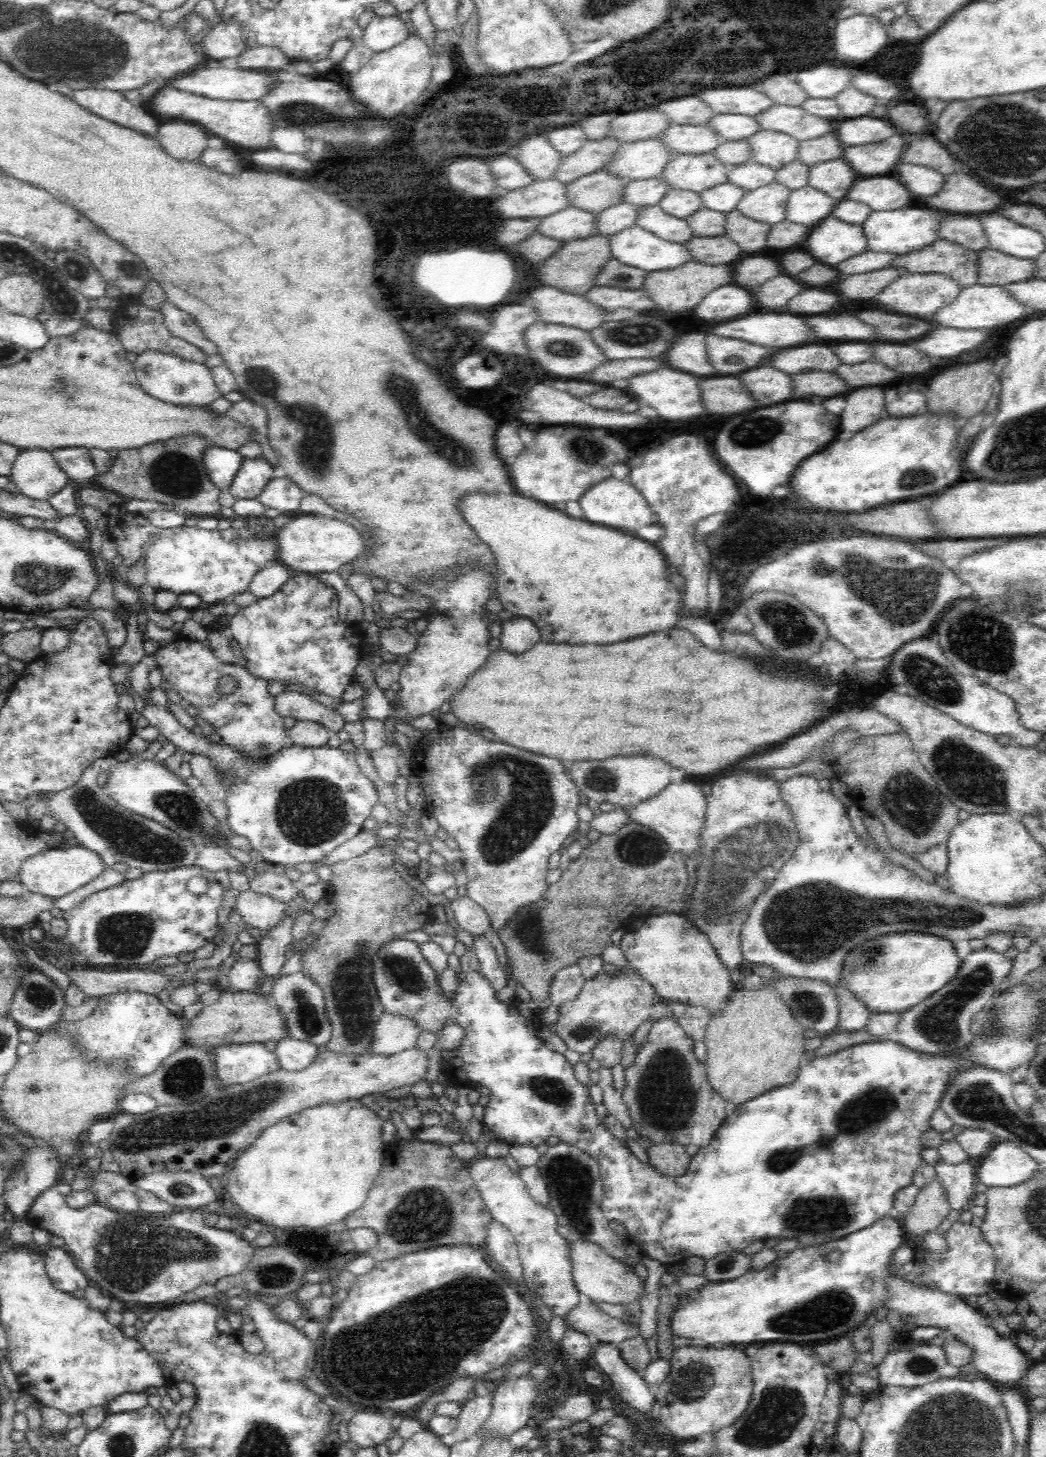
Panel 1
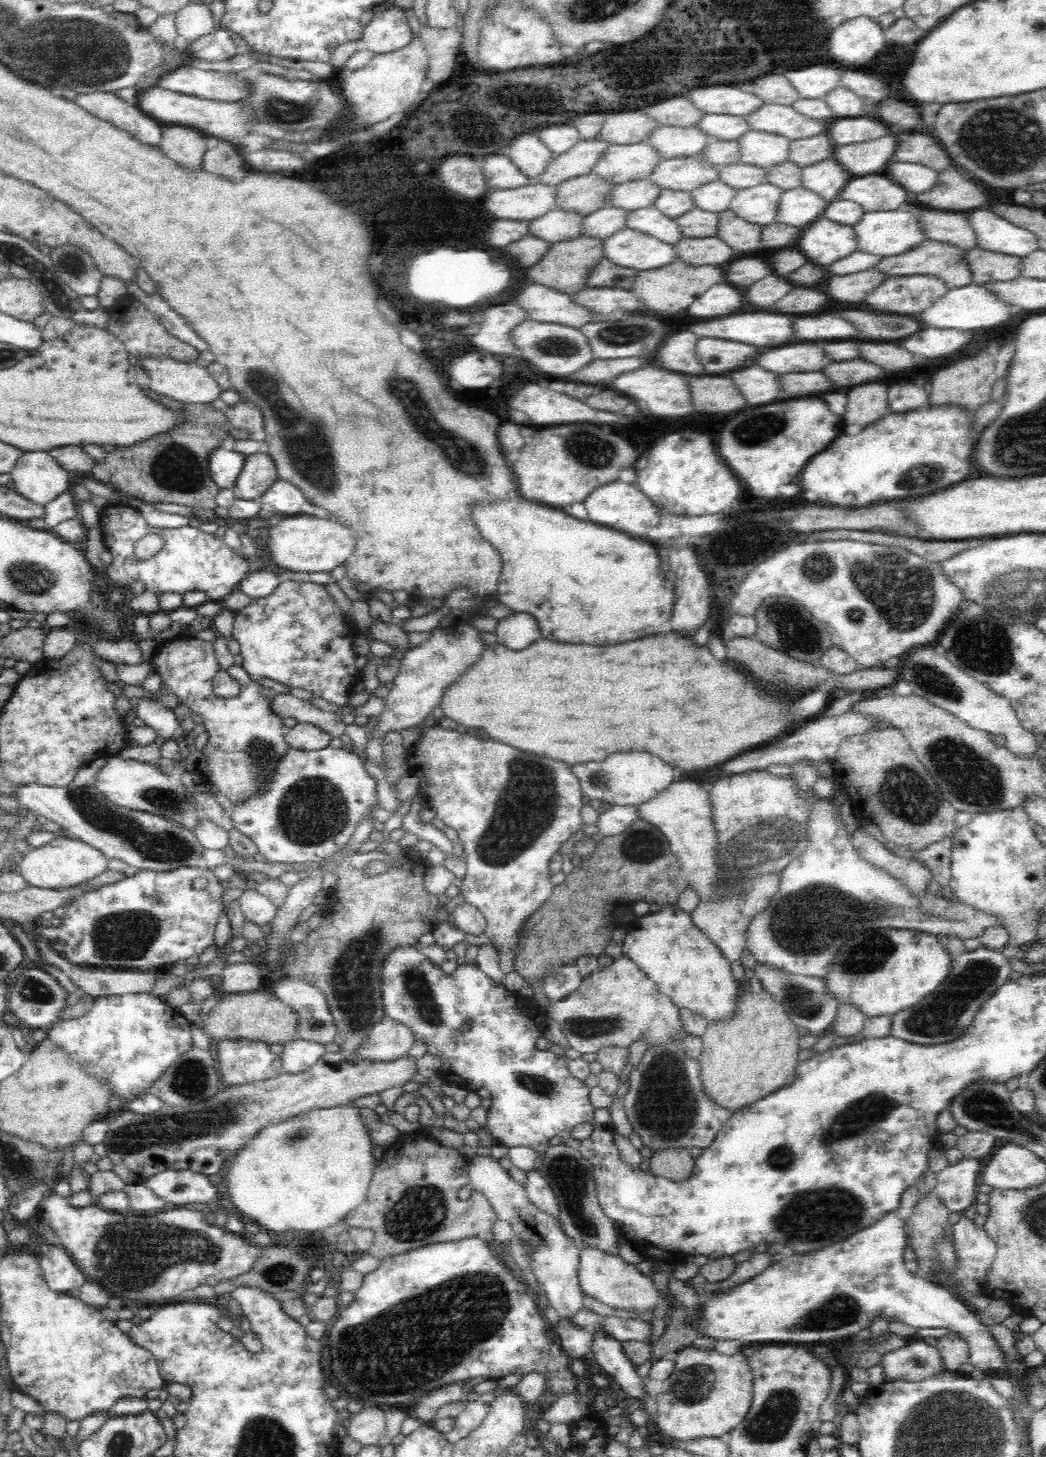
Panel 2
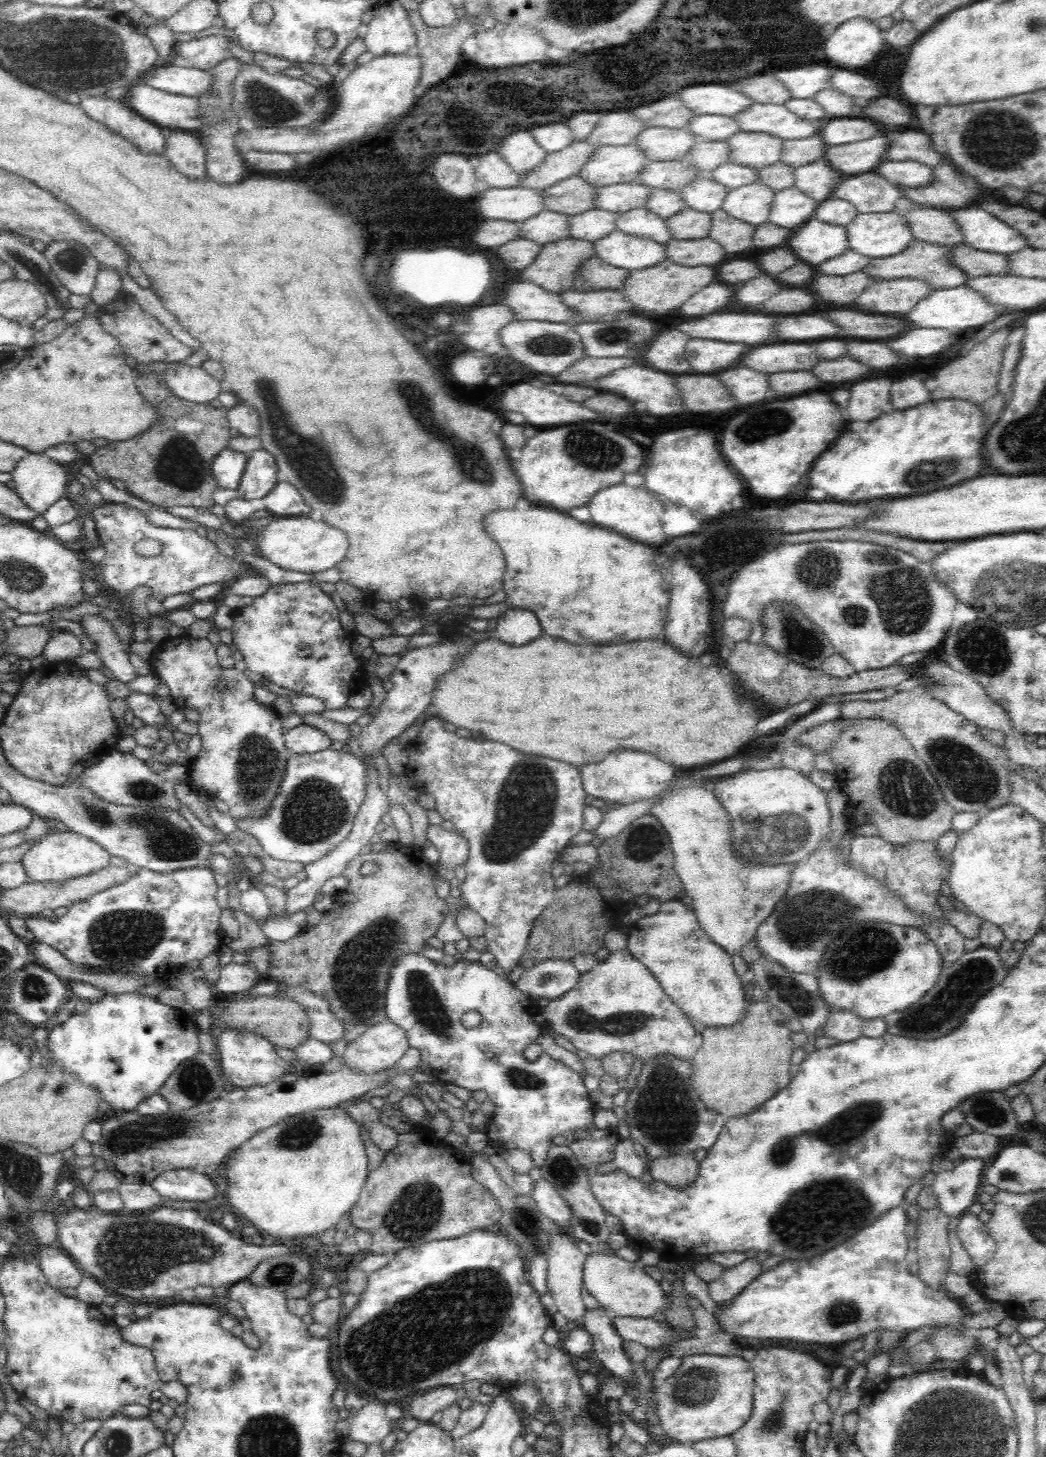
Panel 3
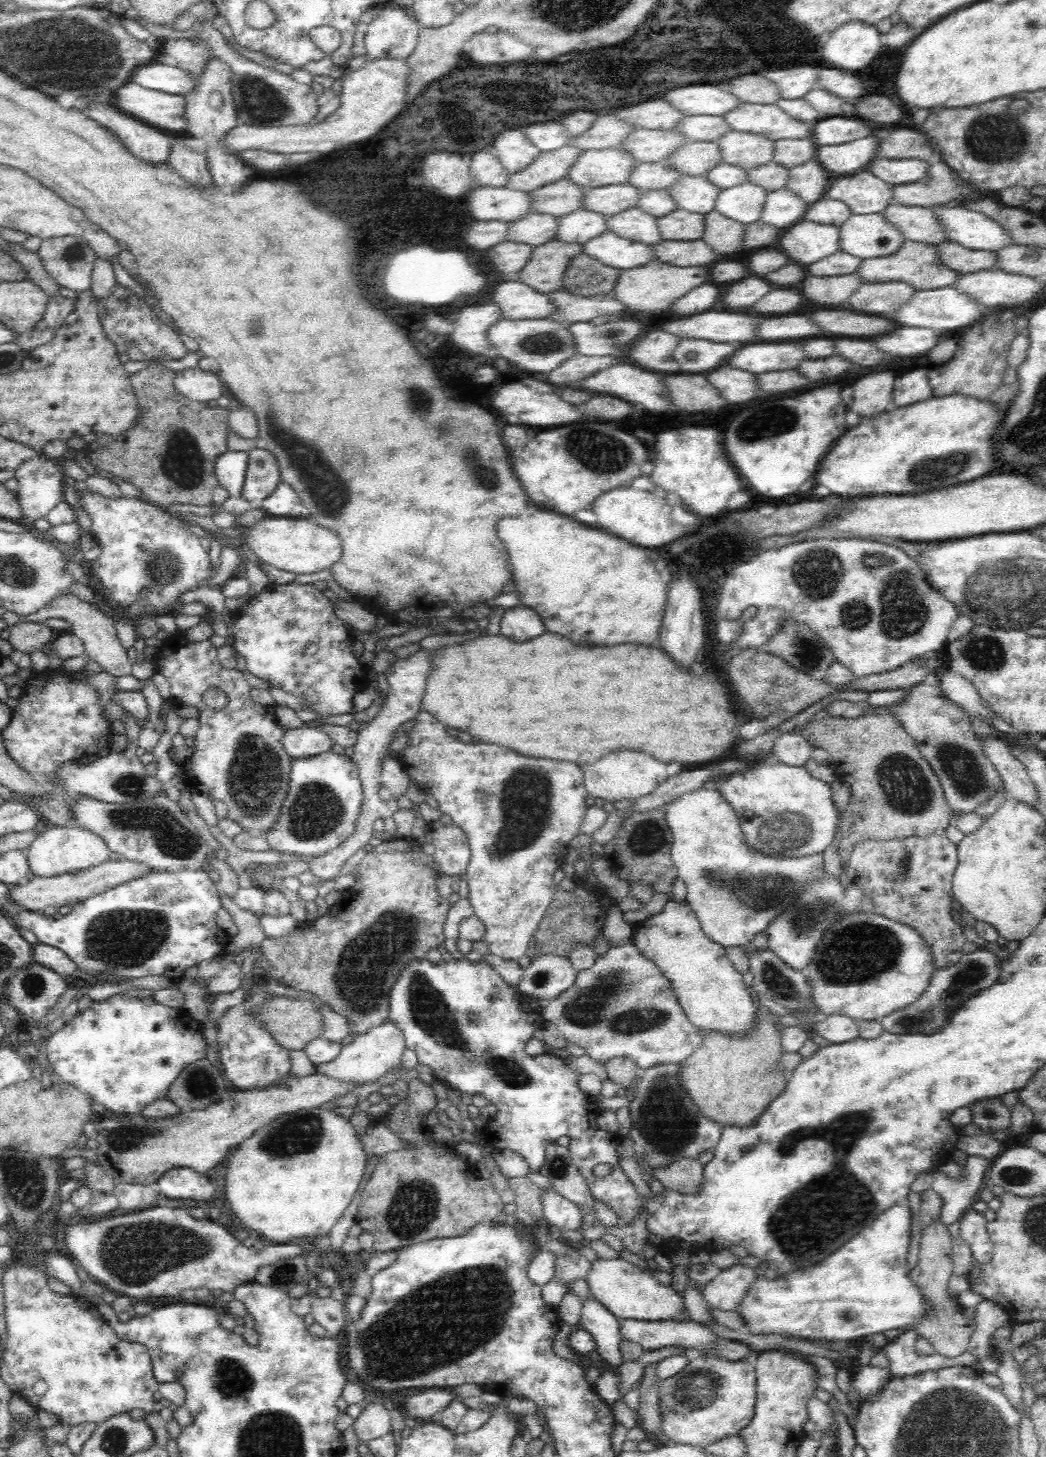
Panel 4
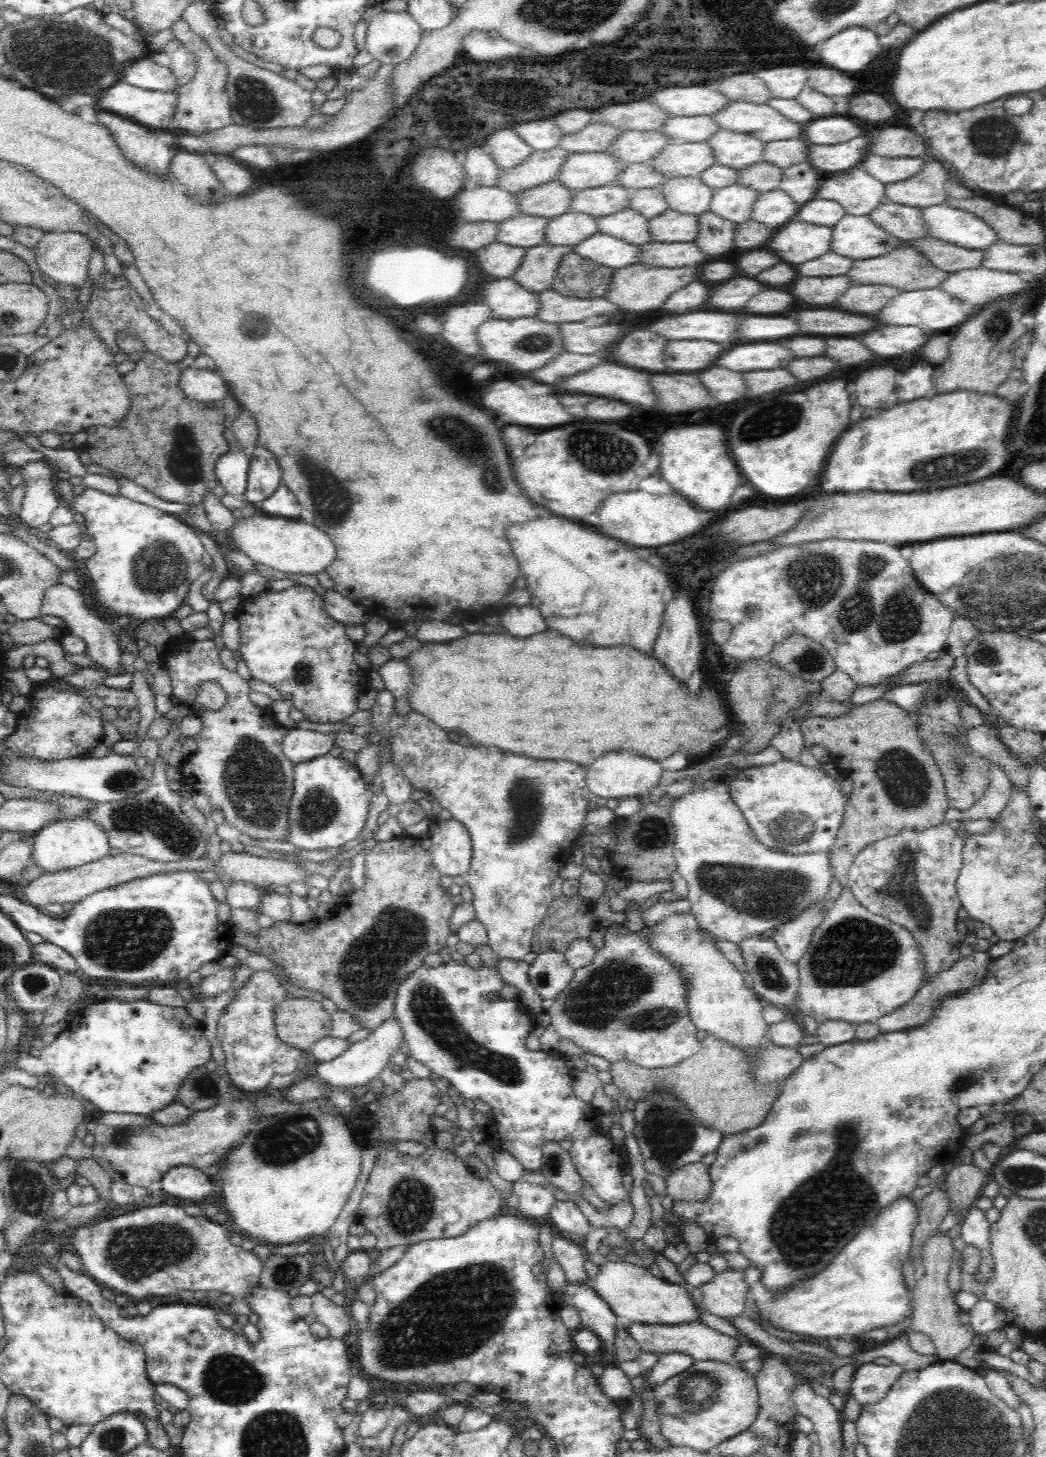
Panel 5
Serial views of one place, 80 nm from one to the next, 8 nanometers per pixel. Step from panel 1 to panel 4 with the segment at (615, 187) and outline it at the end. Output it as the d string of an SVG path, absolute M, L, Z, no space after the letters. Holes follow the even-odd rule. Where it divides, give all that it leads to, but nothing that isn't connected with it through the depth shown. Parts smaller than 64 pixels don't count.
M566 179L534 190L529 194L531 213L548 214L555 218L580 209L583 191Z

